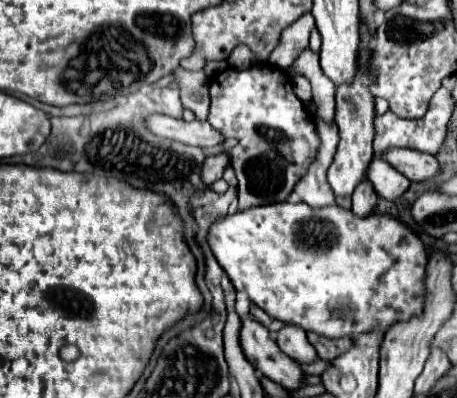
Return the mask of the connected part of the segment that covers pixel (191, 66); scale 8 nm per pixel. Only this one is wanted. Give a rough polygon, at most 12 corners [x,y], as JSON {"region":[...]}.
{"region":[[200,54],[180,60],[184,70],[202,70],[204,58]]}

